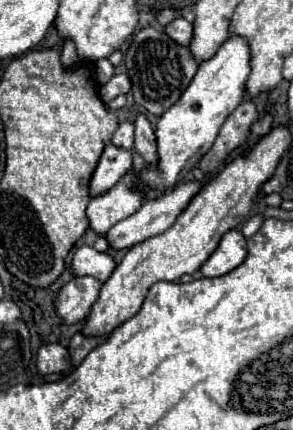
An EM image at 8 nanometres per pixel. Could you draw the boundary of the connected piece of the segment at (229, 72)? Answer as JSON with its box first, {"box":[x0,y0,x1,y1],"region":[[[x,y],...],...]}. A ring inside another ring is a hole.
{"box":[139,36,251,190],"region":[[[229,36],[211,60],[199,64],[199,70],[181,98],[159,118],[157,122],[157,146],[159,162],[149,166],[139,176],[139,186],[153,190],[165,190],[167,186],[179,184],[179,180],[201,160],[201,156],[213,146],[219,128],[227,116],[245,100],[245,82],[251,72],[251,50],[243,36]]]}

